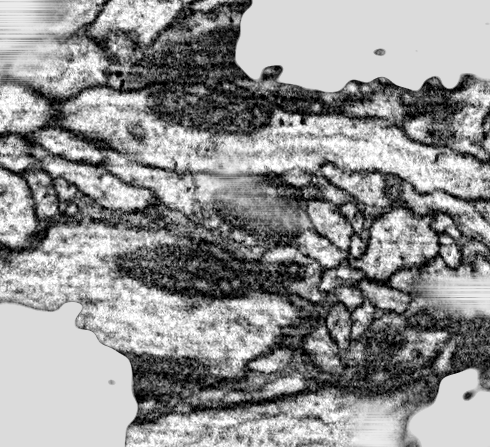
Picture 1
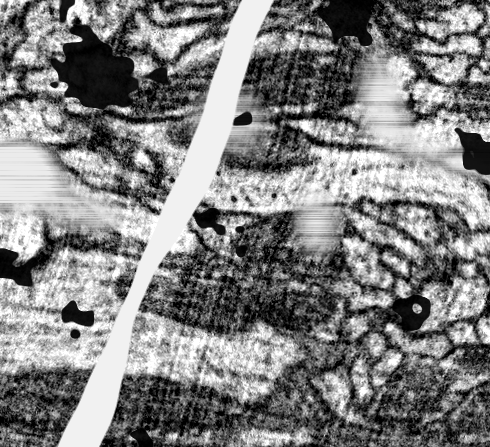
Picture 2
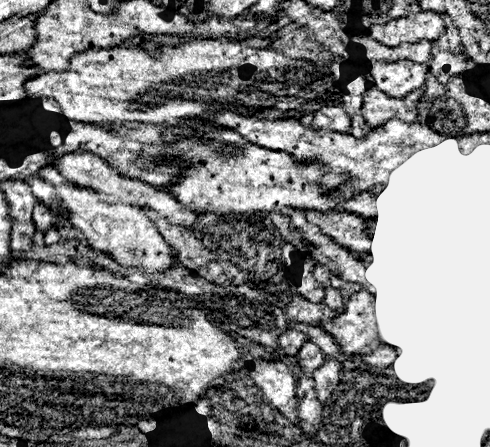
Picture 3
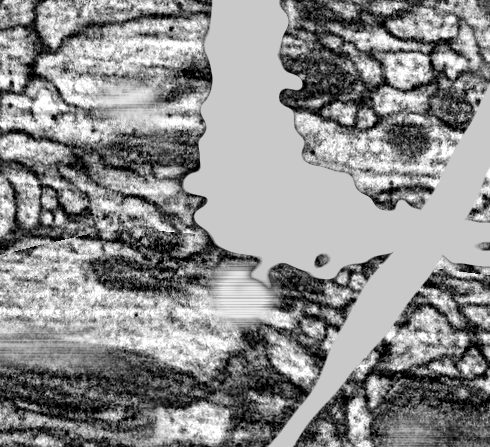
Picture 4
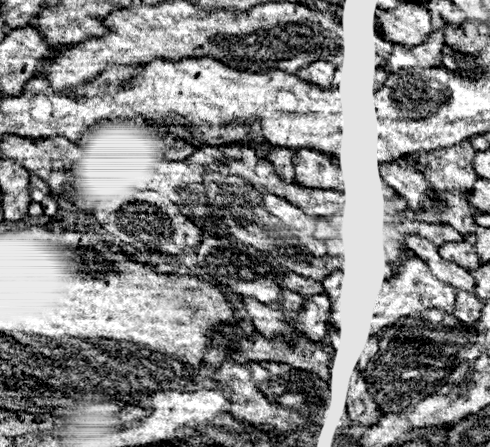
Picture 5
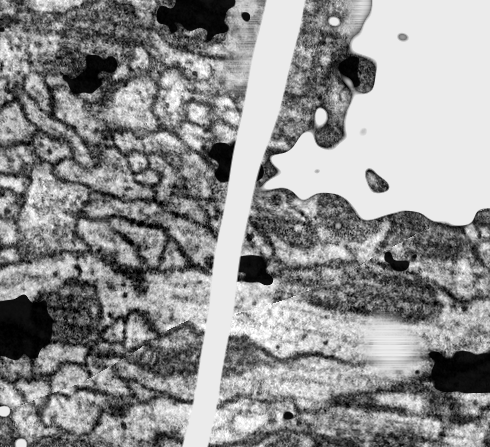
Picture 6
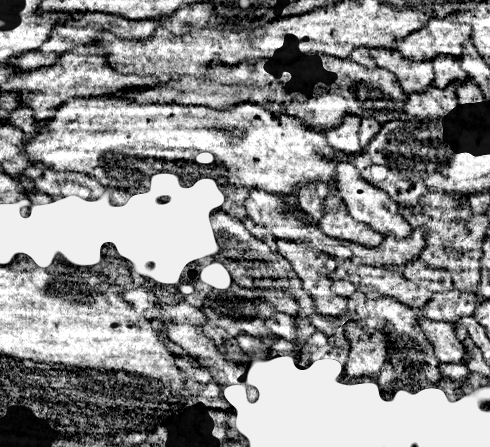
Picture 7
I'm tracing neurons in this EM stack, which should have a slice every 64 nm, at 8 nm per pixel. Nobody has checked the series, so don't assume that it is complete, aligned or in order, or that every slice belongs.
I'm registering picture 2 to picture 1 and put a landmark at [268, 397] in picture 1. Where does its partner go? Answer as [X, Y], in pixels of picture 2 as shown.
[287, 440]

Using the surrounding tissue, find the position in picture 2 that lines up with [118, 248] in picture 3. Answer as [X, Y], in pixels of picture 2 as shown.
[141, 239]

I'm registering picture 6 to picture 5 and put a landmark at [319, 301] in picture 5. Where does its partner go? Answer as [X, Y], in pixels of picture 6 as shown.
[159, 113]

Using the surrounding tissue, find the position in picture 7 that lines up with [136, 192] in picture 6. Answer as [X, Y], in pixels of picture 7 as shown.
[359, 269]

